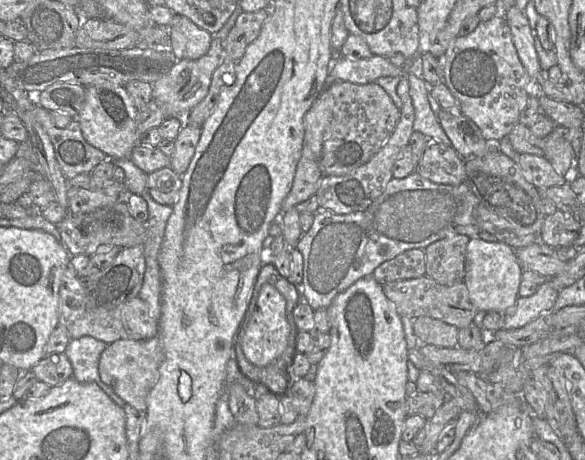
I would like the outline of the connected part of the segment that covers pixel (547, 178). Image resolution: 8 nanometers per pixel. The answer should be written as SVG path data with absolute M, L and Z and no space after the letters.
M523 153L519 155L518 164L526 178L537 188L563 186L568 183L544 157Z

